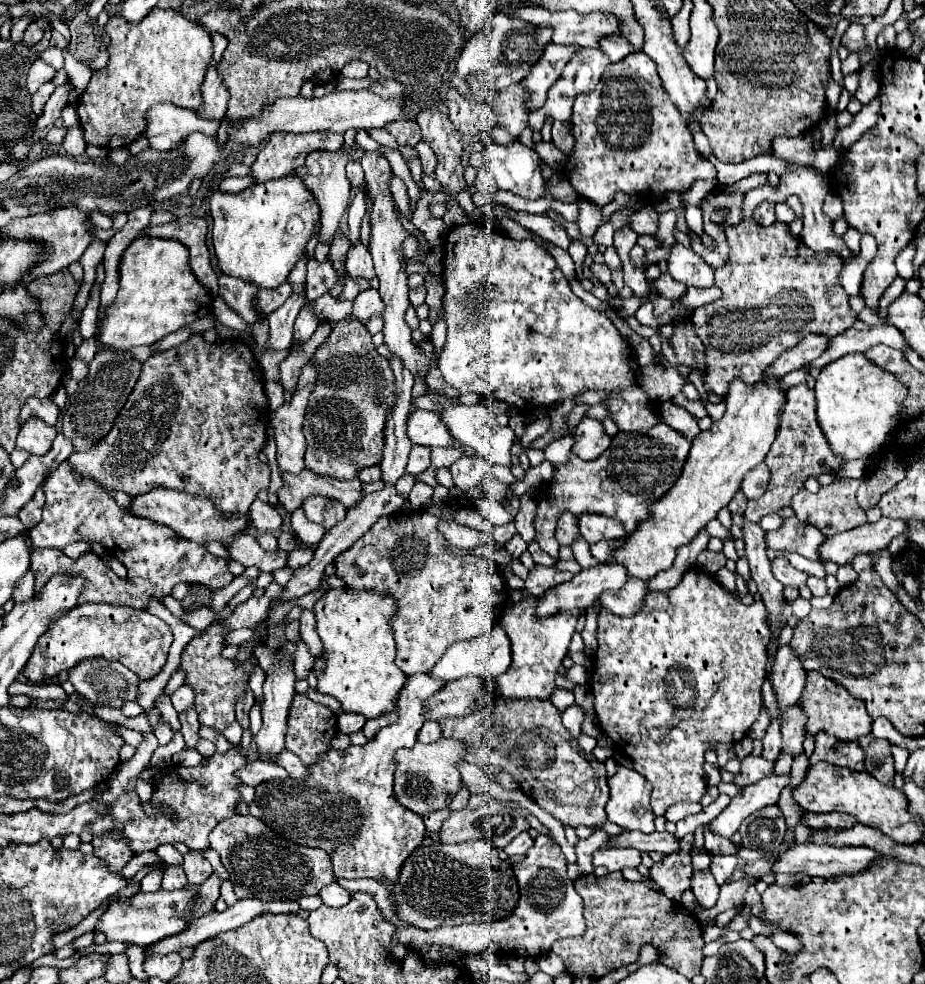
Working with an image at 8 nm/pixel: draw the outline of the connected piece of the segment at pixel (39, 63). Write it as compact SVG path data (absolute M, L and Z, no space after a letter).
M34 59L32 67L30 67L30 73L28 73L28 91L36 93L38 87L42 83L46 83L48 79L52 79L54 75L56 75L56 71L50 65L46 65L42 59Z

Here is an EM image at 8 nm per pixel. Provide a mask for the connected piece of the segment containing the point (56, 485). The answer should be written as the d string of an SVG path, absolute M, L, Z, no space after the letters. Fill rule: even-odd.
M62 461L54 473L50 473L48 483L44 487L46 501L42 521L30 529L30 537L34 541L32 553L32 573L34 573L34 593L40 595L46 581L54 575L66 577L82 577L84 587L78 603L94 601L112 605L130 605L134 609L144 609L146 601L154 595L162 599L170 595L176 583L202 583L210 589L226 587L232 583L234 575L228 571L226 561L222 557L214 557L206 551L204 545L198 545L190 539L178 537L172 529L164 525L154 525L152 521L142 521L138 517L130 517L126 509L116 505L116 501L94 481L92 477L80 477L68 461ZM74 541L90 541L100 543L106 549L114 549L115 556L128 567L127 578L114 575L110 567L94 553L84 553L76 561L70 561L62 551L64 545ZM50 547L50 549L46 549Z

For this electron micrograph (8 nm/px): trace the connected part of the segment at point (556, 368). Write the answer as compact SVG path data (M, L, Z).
M480 225L452 227L448 237L446 237L446 243L444 243L444 299L442 299L442 303L444 303L444 311L446 311L448 337L446 337L446 343L444 343L444 351L438 359L438 369L444 377L444 381L448 385L456 387L460 393L478 393L478 395L490 397L494 401L506 401L506 403L514 405L518 411L528 411L528 409L534 409L534 407L552 405L552 403L562 401L566 397L574 397L582 389L604 389L604 391L608 391L608 389L620 389L622 387L628 393L620 393L620 395L614 395L614 397L604 401L608 405L608 409L612 413L612 419L614 419L614 423L618 425L620 431L642 431L642 429L650 429L650 427L654 427L654 423L662 421L660 413L658 413L658 405L654 401L650 401L650 397L636 385L638 365L632 359L630 345L622 339L620 333L616 333L616 327L612 325L612 321L604 313L588 307L580 297L576 297L572 293L572 287L566 281L566 277L562 275L562 271L558 269L556 261L548 255L548 251L544 247L536 245L534 241L516 241L516 239L510 239L508 235L504 235L504 233L490 231L488 227L480 227Z

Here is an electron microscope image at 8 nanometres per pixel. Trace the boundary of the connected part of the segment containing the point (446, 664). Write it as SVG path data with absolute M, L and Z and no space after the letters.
M498 619L492 627L492 631L484 633L482 637L474 637L468 641L458 641L454 645L450 645L450 649L446 649L446 653L442 655L442 659L434 665L434 669L430 671L432 677L442 679L442 681L454 681L458 677L466 677L466 675L480 675L486 679L498 677L500 673L504 673L510 667L512 655L510 655L510 639L504 631L502 619Z

